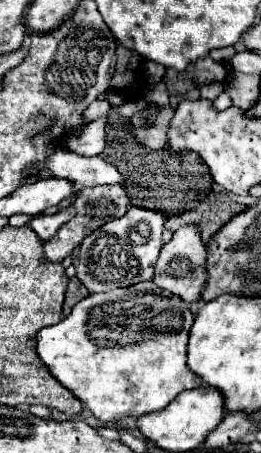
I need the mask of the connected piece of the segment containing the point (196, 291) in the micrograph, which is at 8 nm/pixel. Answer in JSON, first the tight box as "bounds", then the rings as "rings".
{"bounds":[154,224,206,302],"rings":[[[184,224],[180,226],[172,240],[164,244],[160,258],[156,262],[154,284],[162,290],[178,294],[186,302],[198,302],[202,296],[202,288],[206,288],[206,244],[200,238],[198,224]]]}

